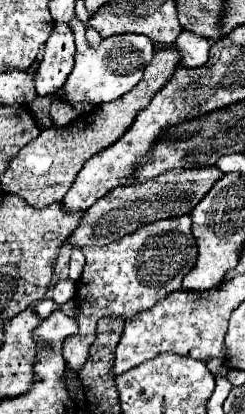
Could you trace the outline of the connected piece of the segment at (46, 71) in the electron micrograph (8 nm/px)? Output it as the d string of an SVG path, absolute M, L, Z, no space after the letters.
M56 24L46 42L44 60L38 64L38 70L36 70L34 86L38 96L56 94L64 86L74 66L74 52L76 52L76 46L74 46L74 34L70 26Z

